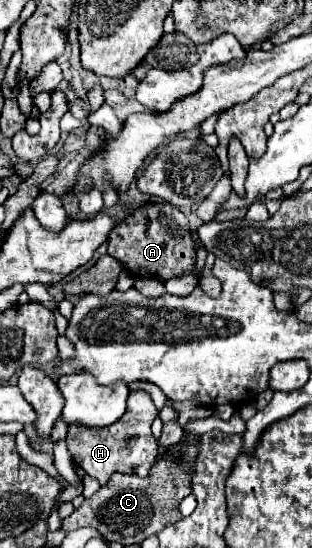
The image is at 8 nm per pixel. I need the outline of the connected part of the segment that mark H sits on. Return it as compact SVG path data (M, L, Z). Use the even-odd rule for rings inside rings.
M135 390L129 396L127 412L111 426L105 428L81 428L79 424L69 424L67 434L67 446L73 456L73 460L93 478L101 482L109 482L113 472L121 474L137 474L147 476L151 466L155 464L155 458L159 454L157 440L151 434L151 424L159 416L159 410L155 408L151 396L145 390Z

